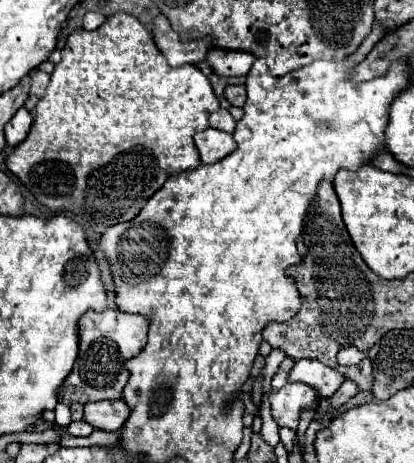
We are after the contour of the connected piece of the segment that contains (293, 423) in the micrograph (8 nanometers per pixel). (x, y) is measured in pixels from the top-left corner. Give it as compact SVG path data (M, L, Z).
M287 384L283 390L273 390L269 396L271 414L279 426L297 430L299 412L315 406L319 394L305 384Z

